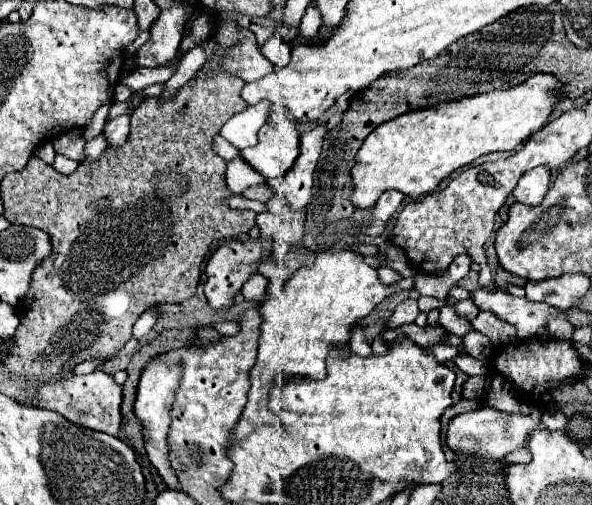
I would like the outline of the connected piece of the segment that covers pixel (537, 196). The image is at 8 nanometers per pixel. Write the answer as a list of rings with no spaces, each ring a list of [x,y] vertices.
[[[540,165],[540,167],[528,171],[520,179],[518,187],[514,189],[516,201],[526,203],[526,205],[538,205],[542,201],[542,197],[546,195],[546,191],[548,191],[548,181],[550,181],[548,165]]]

